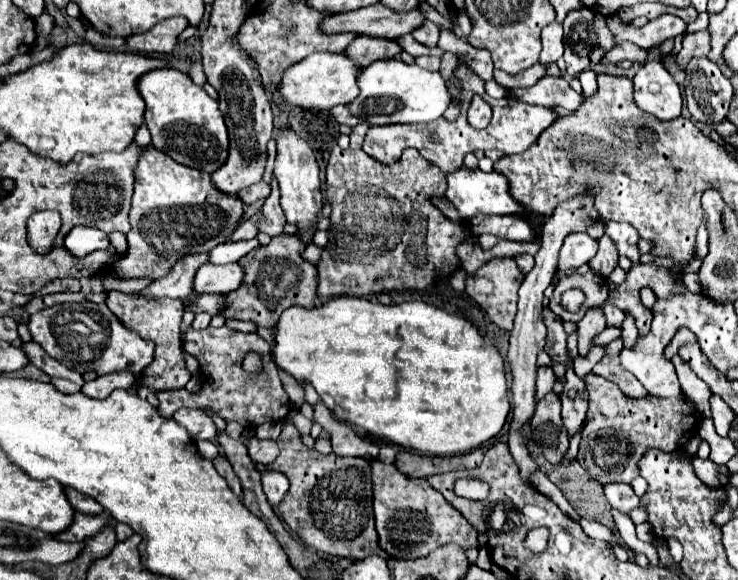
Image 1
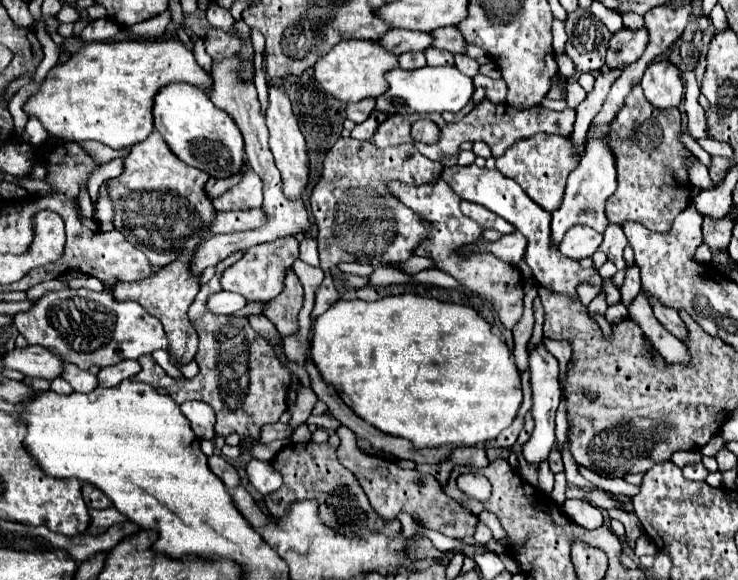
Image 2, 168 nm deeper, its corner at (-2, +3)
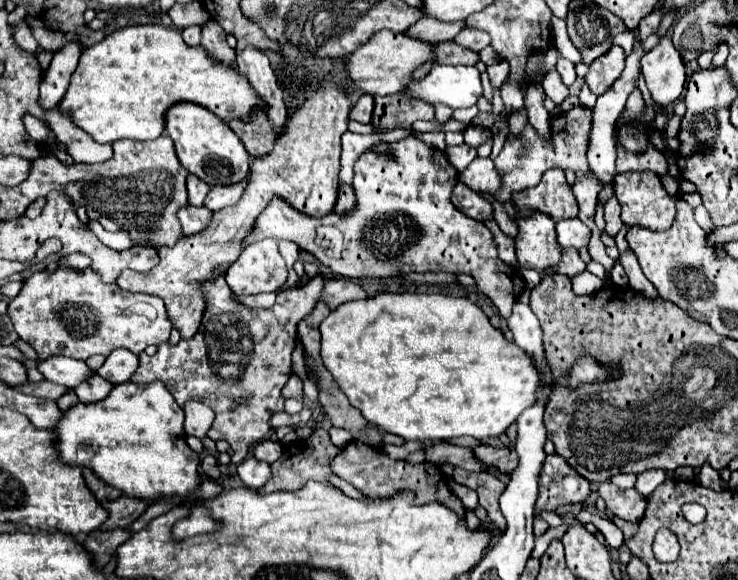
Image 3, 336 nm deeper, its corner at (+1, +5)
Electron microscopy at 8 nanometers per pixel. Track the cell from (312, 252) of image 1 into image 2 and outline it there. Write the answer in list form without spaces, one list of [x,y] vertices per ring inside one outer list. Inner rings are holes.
[[[284,236],[274,242],[258,244],[252,246],[250,250],[244,252],[244,258],[240,258],[234,266],[230,266],[222,274],[222,288],[230,292],[242,294],[246,300],[260,300],[260,302],[270,302],[284,290],[284,278],[294,260],[298,258],[298,242],[294,236]]]

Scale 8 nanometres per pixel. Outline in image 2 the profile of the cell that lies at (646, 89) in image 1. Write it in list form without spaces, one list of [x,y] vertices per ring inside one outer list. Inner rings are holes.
[[[662,60],[660,64],[650,64],[642,78],[642,90],[650,104],[656,108],[670,108],[682,102],[684,86],[680,80],[680,70],[676,64]]]

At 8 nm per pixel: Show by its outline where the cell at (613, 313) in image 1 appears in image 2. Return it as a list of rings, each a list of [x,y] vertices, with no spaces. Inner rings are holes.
[[[610,278],[603,279],[602,287],[605,288],[606,302],[608,306],[613,306],[614,304],[617,304],[618,302],[621,301],[620,292],[612,284],[612,281]]]

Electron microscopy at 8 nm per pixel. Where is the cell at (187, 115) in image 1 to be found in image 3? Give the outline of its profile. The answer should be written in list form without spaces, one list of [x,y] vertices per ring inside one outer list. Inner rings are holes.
[[[177,102],[165,112],[165,134],[173,140],[179,162],[209,186],[235,184],[249,172],[249,152],[237,134],[207,108],[195,102]]]

